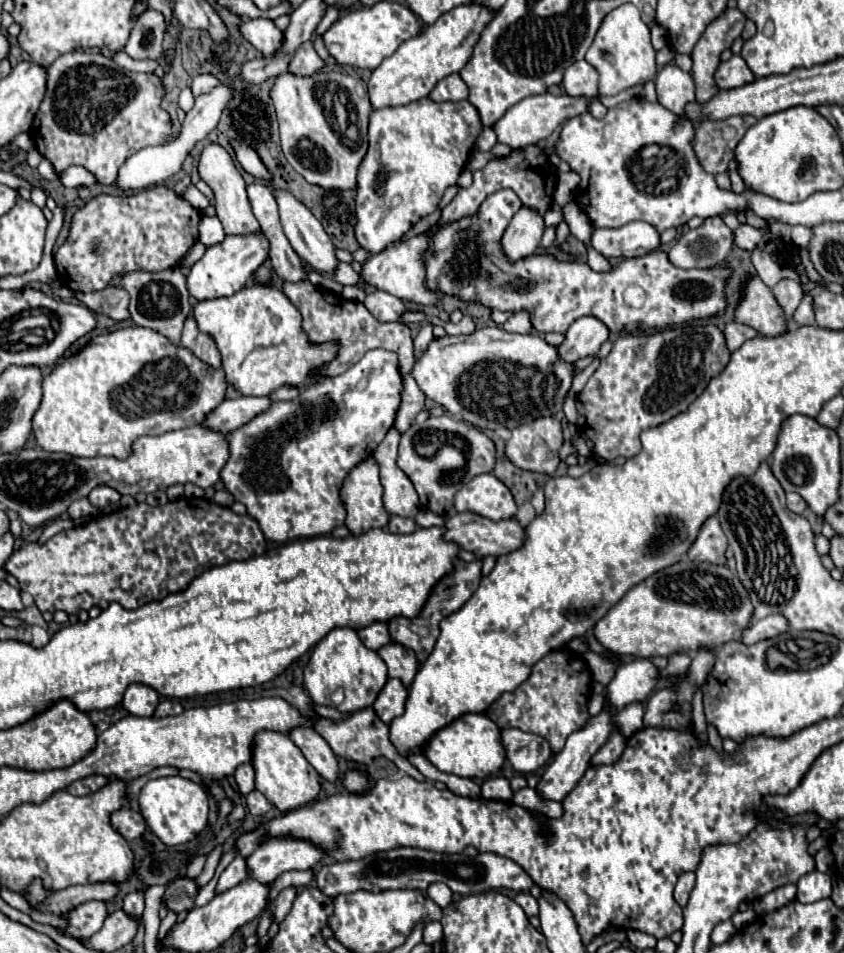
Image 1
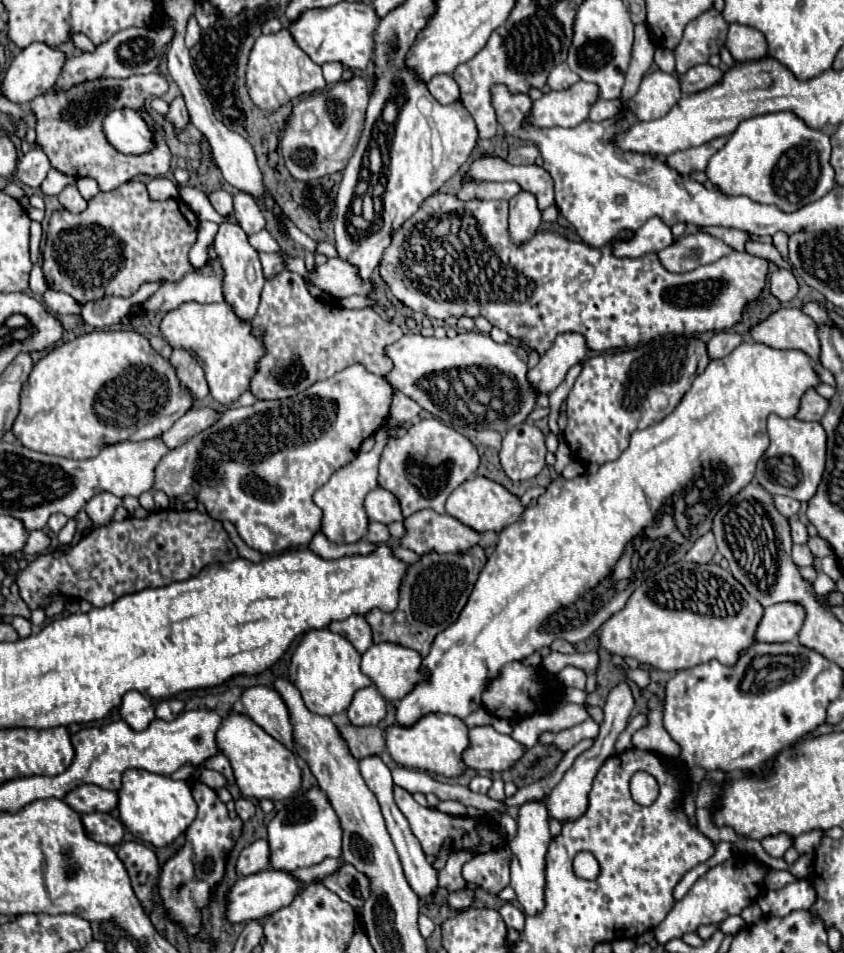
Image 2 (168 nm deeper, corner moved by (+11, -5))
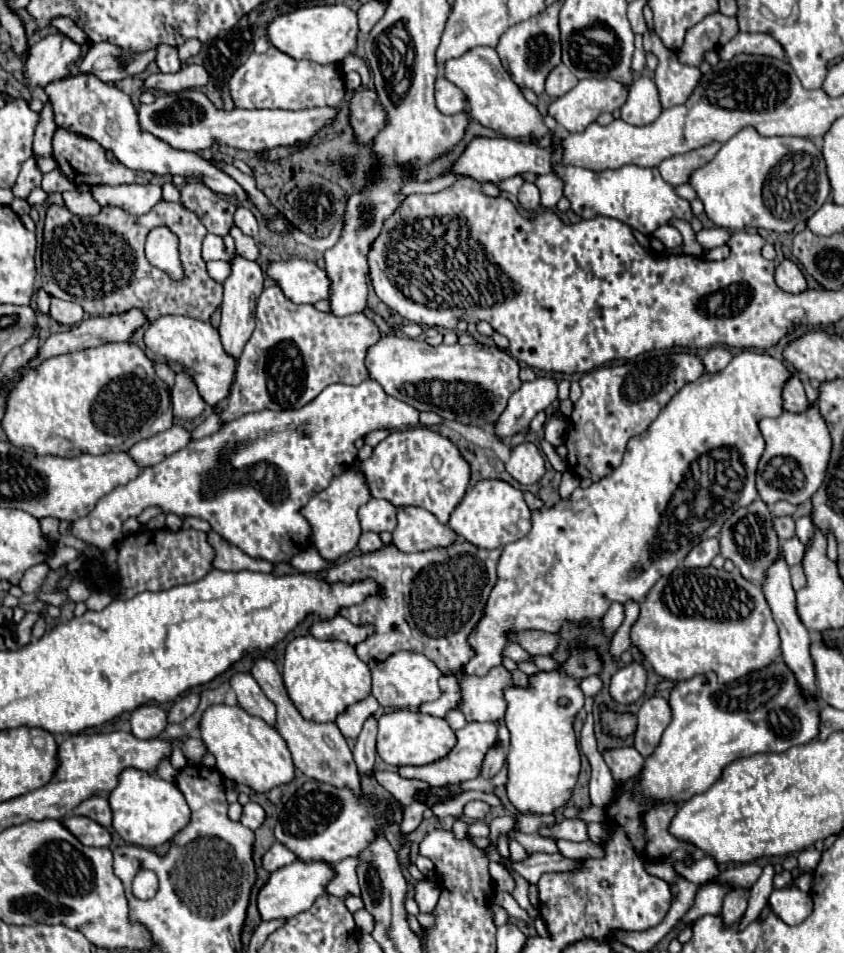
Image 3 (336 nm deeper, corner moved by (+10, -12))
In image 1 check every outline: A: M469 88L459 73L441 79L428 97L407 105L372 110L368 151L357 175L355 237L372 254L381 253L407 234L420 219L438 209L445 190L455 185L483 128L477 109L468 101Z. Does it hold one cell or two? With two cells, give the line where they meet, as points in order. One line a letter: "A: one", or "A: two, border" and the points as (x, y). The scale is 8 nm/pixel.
A: two, border (428, 95), (430, 99), (437, 102), (467, 100)

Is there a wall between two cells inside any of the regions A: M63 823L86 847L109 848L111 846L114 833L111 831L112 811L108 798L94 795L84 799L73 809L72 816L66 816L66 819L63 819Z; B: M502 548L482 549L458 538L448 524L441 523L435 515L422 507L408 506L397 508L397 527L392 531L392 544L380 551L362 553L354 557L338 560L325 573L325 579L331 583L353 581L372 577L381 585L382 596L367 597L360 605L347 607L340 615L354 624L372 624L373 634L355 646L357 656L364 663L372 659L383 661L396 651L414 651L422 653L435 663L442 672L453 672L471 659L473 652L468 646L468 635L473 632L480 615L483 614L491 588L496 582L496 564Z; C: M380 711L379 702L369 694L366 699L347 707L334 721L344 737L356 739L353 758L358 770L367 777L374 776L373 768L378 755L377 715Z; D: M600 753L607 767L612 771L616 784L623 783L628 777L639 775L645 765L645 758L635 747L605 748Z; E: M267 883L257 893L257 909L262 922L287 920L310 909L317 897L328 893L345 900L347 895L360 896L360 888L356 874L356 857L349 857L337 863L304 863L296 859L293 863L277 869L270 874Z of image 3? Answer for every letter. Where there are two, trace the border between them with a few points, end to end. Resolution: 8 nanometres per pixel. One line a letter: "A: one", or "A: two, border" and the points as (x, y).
A: two, border (73, 814), (92, 818), (110, 829)
B: two, border (458, 538), (449, 546), (438, 546), (418, 552), (402, 552), (391, 544)
C: two, border (376, 717), (371, 716), (362, 725), (356, 738)
D: one
E: two, border (332, 864), (331, 869), (333, 873), (323, 887), (326, 892)

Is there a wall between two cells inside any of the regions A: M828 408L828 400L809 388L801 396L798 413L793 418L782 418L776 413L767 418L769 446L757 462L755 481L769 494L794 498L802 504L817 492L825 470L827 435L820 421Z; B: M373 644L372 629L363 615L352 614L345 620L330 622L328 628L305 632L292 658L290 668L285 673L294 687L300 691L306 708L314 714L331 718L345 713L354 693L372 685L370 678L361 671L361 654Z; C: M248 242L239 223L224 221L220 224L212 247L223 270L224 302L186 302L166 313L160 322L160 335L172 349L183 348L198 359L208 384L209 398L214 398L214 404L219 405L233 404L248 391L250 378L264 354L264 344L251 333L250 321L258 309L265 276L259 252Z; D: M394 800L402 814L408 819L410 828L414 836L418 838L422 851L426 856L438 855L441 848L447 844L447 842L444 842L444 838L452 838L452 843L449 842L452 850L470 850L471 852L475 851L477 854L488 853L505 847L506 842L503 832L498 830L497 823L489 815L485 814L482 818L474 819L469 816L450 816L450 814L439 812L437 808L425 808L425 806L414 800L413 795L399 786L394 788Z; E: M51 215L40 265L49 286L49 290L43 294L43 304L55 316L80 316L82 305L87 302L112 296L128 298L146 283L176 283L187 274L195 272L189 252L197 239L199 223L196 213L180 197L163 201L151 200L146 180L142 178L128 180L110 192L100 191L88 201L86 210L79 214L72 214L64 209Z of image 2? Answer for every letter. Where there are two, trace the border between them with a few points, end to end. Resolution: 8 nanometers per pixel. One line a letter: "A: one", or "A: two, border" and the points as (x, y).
A: two, border (794, 417), (807, 420), (819, 422)
B: two, border (327, 629), (343, 635), (360, 654)
C: two, border (224, 301), (231, 307), (237, 317), (249, 323)
D: one
E: two, border (49, 289), (64, 291), (81, 305)

